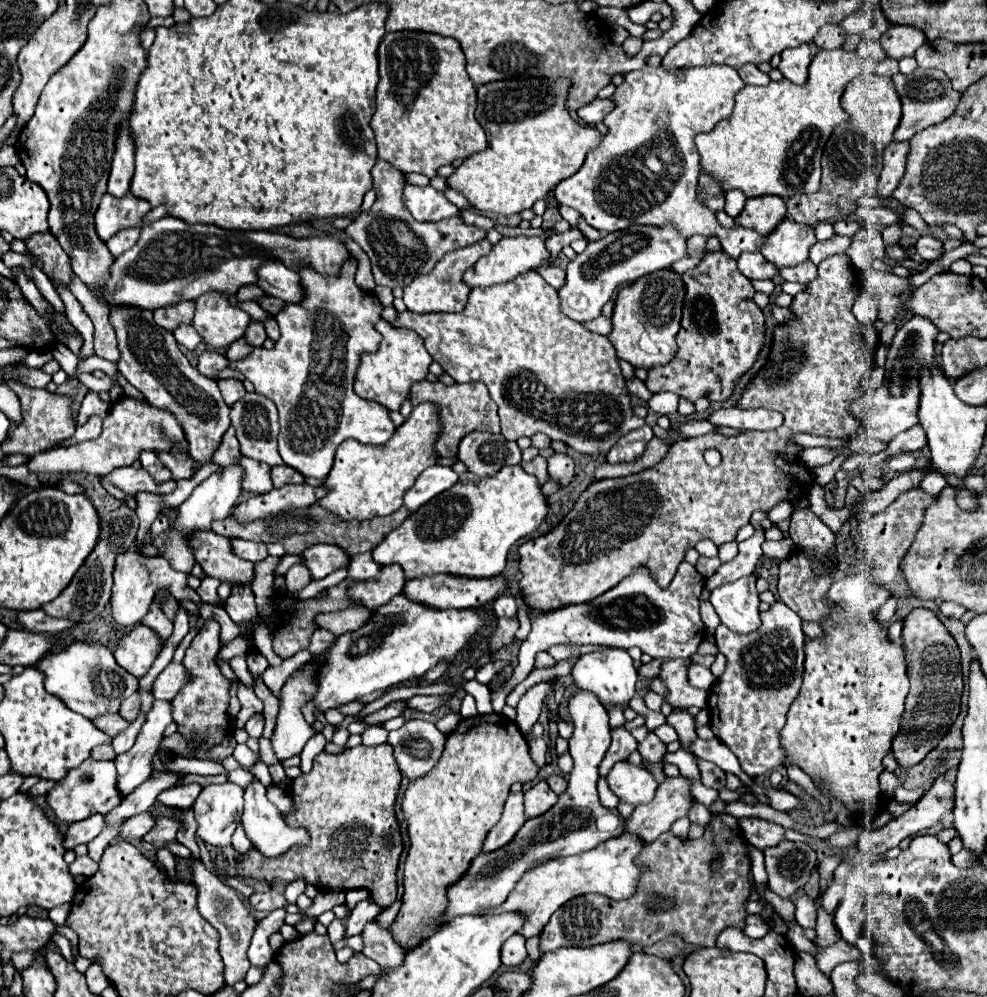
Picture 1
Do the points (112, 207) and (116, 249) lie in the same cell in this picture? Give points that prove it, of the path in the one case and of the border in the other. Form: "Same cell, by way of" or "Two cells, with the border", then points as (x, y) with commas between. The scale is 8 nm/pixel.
Two cells, with the border (106, 242), (110, 238), (112, 238), (114, 234), (117, 234), (122, 230), (127, 230), (128, 228), (138, 230)

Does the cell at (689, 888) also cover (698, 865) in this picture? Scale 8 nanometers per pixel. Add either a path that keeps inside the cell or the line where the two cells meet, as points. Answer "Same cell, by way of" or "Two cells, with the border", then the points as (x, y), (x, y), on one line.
Same cell, by way of (698, 880)

